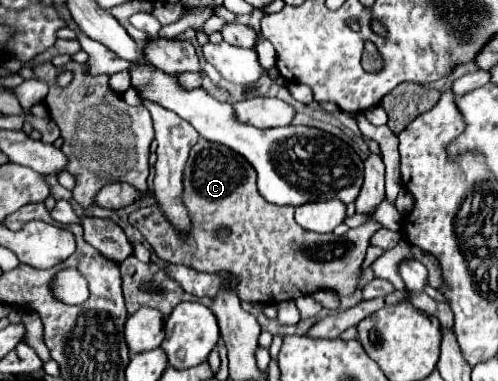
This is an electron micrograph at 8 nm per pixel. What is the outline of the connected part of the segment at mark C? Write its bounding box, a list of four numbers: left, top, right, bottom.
[94,138,380,304]

